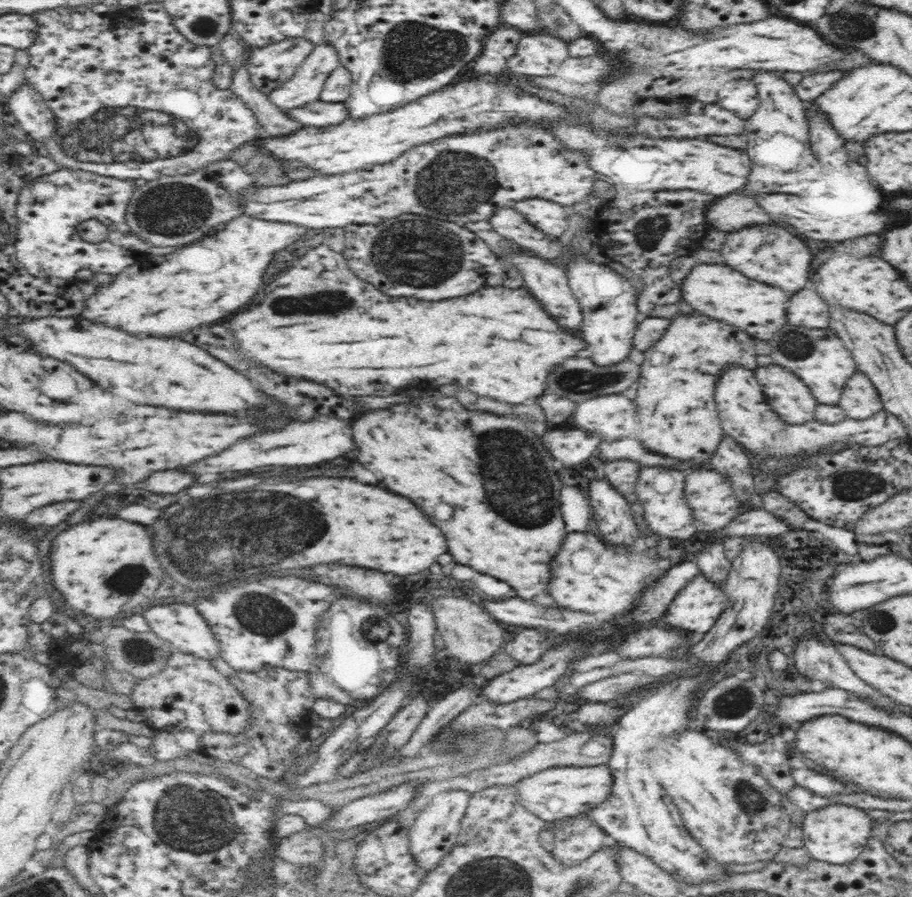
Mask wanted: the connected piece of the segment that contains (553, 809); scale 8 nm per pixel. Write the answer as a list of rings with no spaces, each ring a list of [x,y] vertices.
[[[608,765],[584,767],[554,767],[536,772],[534,776],[515,784],[520,802],[547,822],[575,817],[608,801],[613,794],[614,779]]]

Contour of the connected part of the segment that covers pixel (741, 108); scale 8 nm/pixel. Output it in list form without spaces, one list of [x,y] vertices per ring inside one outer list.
[[[732,80],[718,92],[718,104],[734,112],[738,118],[750,118],[756,112],[760,98],[756,86],[750,80]]]

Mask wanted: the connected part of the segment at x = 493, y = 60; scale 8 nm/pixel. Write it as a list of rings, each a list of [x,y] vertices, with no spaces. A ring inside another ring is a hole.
[[[514,27],[498,28],[484,40],[484,48],[476,57],[472,66],[472,76],[496,76],[506,70],[508,58],[514,54],[516,44],[524,36],[524,32]]]

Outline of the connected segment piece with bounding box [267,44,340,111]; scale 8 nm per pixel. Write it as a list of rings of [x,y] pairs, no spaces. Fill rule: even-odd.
[[[332,44],[316,46],[297,68],[293,79],[267,94],[282,110],[302,108],[320,98],[320,92],[333,70],[340,67],[340,57]]]

